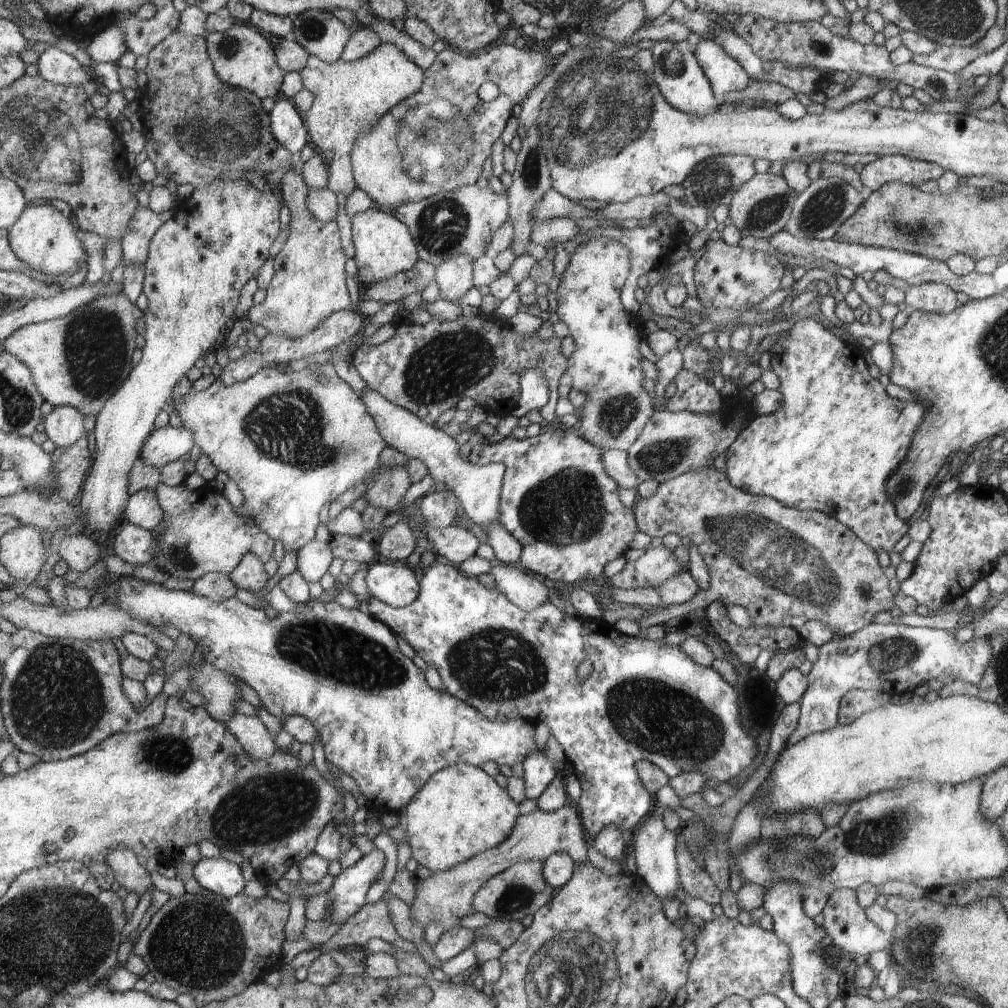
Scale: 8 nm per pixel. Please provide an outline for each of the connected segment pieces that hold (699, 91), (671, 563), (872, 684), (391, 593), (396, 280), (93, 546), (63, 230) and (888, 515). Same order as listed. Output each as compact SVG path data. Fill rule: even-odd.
M657 41L651 49L655 60L652 76L660 86L663 97L676 110L703 117L716 111L718 102L714 98L711 81L696 58L696 47L688 41L683 41L681 44L674 41Z
M660 545L657 548L642 550L644 555L641 557L638 556L636 561L626 563L625 568L618 574L614 575L608 583L611 587L616 588L642 588L643 586L652 586L658 590L658 584L668 580L675 574L678 574L680 570L689 570L689 562L687 566L682 566L678 564L672 555L670 549Z
M872 622L854 634L834 635L830 642L824 643L820 648L819 658L807 675L807 689L798 701L801 710L798 728L786 738L783 750L809 734L827 731L838 725L838 709L841 698L852 689L882 691L893 695L913 692L918 686L930 682L930 680L939 680L946 685L952 681L964 681L979 685L984 671L991 661L989 640L986 637L973 637L970 641L959 644L954 633L954 630L911 627L895 622L889 624Z
M378 562L369 568L366 582L370 596L391 607L405 607L419 596L418 580L406 566Z
M422 259L406 272L395 274L371 287L361 288L361 300L377 300L384 304L401 303L410 294L422 292L435 280L435 266Z
M85 533L64 537L60 542L59 554L70 570L83 573L101 560L104 552L103 548Z
M34 203L28 206L23 210L19 220L7 230L10 234L11 249L29 266L30 270L59 275L76 268L80 270L87 262L87 252L84 252L82 242L78 240L80 234L76 234L72 222L57 209L54 210L52 205Z
M812 317L795 321L794 325L777 338L775 343L769 348L769 352L772 371L776 373L781 382L779 391L783 394L782 406L774 414L755 416L751 424L746 425L740 431L738 440L731 445L730 449L726 450L725 473L727 477L734 486L739 487L740 490L748 491L750 494L775 498L784 506L794 507L801 511L820 511L828 516L833 516L876 552L878 550L886 550L889 553L894 551L894 546L896 546L896 543L902 536L907 534L910 525L898 516L895 506L887 497L885 484L893 475L896 467L900 466L901 462L906 458L916 427L919 427L925 415L924 405L918 401L900 401L890 397L880 381L872 378L868 373L868 365L860 347L836 337L832 330L825 328L825 326L818 323Z

